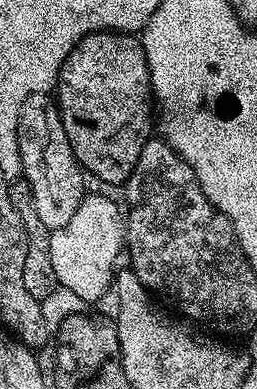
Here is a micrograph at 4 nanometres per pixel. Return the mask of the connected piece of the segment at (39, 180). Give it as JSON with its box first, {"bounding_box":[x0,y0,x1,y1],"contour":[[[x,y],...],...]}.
{"bounding_box":[19,92,85,230],"contour":[[[38,92],[25,98],[19,115],[19,163],[22,179],[33,190],[33,204],[49,230],[67,228],[78,217],[85,195],[85,173],[65,134],[63,119],[54,95]]]}

